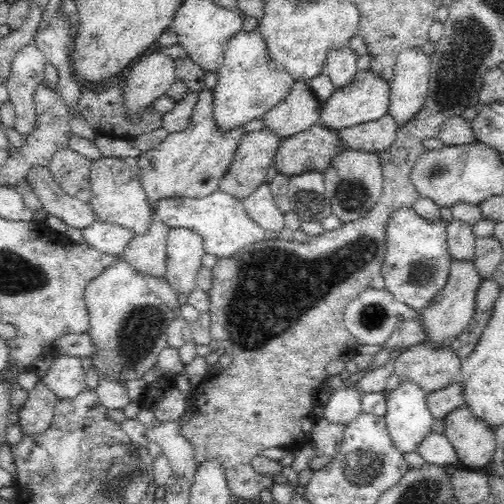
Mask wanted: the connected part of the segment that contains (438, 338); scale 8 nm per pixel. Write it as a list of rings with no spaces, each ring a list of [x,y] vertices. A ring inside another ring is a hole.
[[[453,259],[448,284],[434,297],[428,308],[419,313],[427,329],[426,342],[434,344],[437,348],[448,346],[468,327],[475,314],[476,294],[483,279],[474,261]]]

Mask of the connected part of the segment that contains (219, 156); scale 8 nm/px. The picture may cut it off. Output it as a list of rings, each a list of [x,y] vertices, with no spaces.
[[[205,89],[199,93],[199,100],[192,112],[187,129],[170,133],[154,149],[140,153],[140,179],[148,195],[148,201],[155,208],[155,200],[165,196],[188,196],[200,198],[220,189],[220,182],[238,152],[240,138],[246,132],[242,127],[230,130],[220,129],[214,120],[214,92]]]

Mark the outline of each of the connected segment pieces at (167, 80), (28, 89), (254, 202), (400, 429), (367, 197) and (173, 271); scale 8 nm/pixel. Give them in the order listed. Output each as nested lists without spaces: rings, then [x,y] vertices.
[[[156,45],[132,65],[126,78],[125,100],[128,113],[134,115],[166,95],[176,80],[176,61]]]
[[[34,42],[23,46],[14,57],[7,85],[9,98],[15,106],[14,130],[30,136],[36,126],[37,114],[32,101],[36,85],[43,80],[47,60]]]
[[[264,181],[251,195],[243,198],[244,209],[258,227],[276,238],[284,225],[284,212],[276,205],[270,182]]]
[[[406,380],[400,382],[397,388],[390,390],[385,388],[384,393],[387,398],[387,410],[384,417],[394,445],[403,453],[417,451],[422,440],[433,432],[434,415],[430,413],[426,391],[418,383]]]
[[[345,149],[334,157],[332,164],[324,170],[323,181],[327,197],[331,202],[331,214],[341,223],[354,222],[364,218],[383,194],[383,174],[379,153]]]
[[[171,228],[167,240],[166,280],[178,294],[190,294],[196,286],[196,274],[202,266],[204,239],[192,228]]]

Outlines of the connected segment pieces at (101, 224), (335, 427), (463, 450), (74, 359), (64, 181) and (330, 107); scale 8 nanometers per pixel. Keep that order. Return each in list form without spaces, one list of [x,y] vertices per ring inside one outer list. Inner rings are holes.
[[[95,220],[92,224],[81,228],[84,242],[100,252],[121,256],[129,244],[133,234],[118,226],[102,220]]]
[[[316,417],[311,427],[310,439],[316,444],[318,454],[313,463],[313,470],[318,470],[341,448],[345,424],[332,422],[326,417]]]
[[[466,403],[443,418],[444,434],[448,436],[463,468],[482,468],[486,466],[496,452],[495,430],[484,419],[474,415],[472,407]]]
[[[53,356],[53,364],[45,377],[45,384],[51,388],[58,398],[74,398],[86,388],[87,374],[78,356]]]
[[[65,146],[55,152],[48,166],[60,187],[74,198],[89,205],[91,164],[92,161],[88,157],[80,155],[70,146]]]
[[[370,70],[357,71],[355,79],[349,85],[337,89],[328,101],[322,103],[320,123],[338,131],[356,126],[356,124],[366,124],[374,122],[374,120],[380,120],[380,118],[388,114],[390,94],[389,80],[376,75]]]

